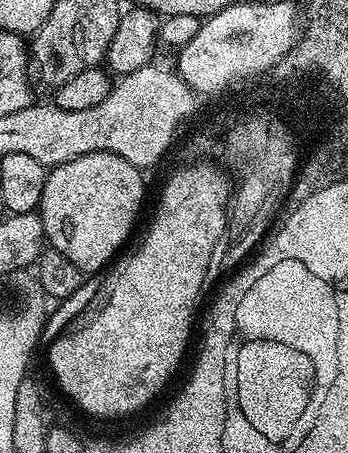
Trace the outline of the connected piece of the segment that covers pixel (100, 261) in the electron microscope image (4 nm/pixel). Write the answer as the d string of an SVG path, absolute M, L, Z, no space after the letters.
M108 151L82 155L73 161L65 161L50 168L37 208L43 226L43 237L50 250L60 251L65 257L69 257L69 261L73 261L73 265L77 265L81 272L102 272L120 254L118 251L135 227L135 218L138 217L139 206L143 203L143 179L139 175L142 175L140 168Z

